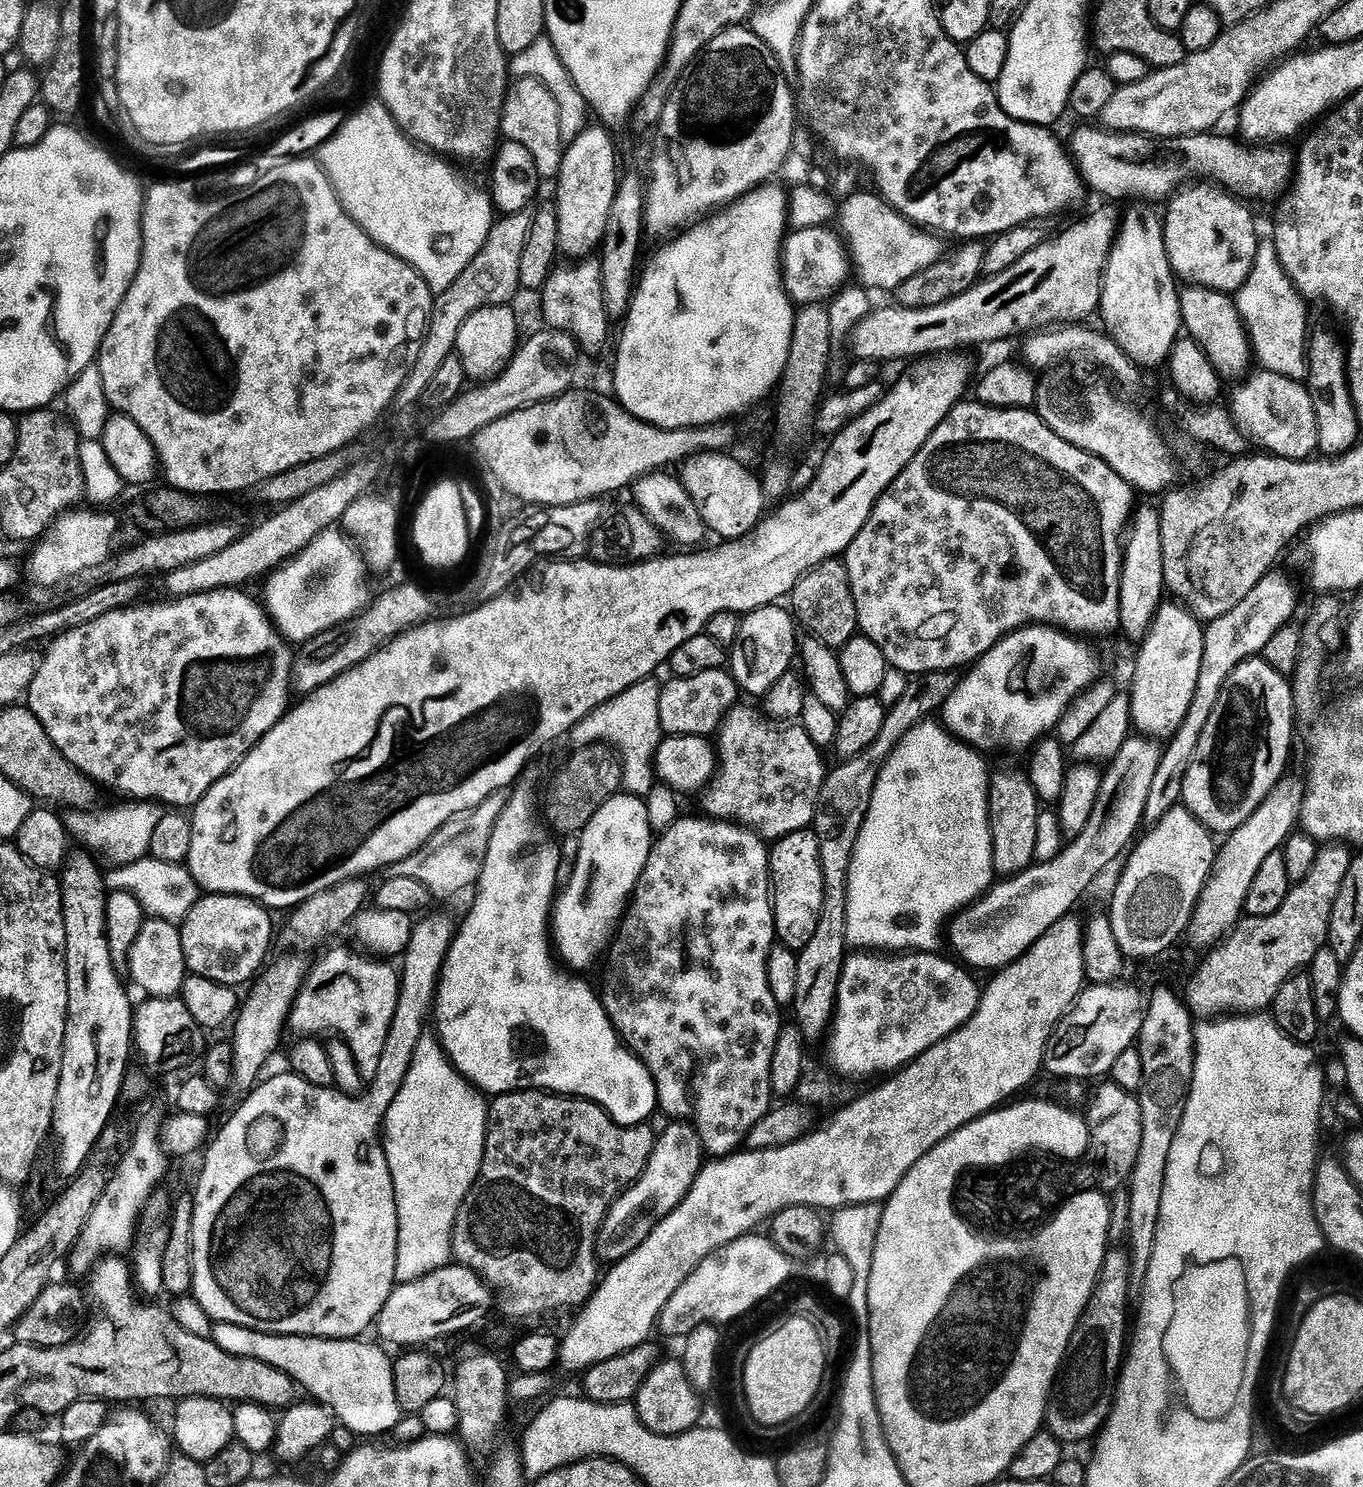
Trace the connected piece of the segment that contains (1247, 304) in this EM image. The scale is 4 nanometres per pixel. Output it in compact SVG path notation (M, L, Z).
M1261 239L1256 245L1256 262L1252 265L1252 273L1248 276L1246 283L1235 293L1234 301L1239 319L1248 327L1248 336L1252 339L1252 348L1256 351L1256 356L1261 360L1263 367L1270 372L1286 375L1286 370L1290 368L1292 372L1300 372L1307 377L1310 372L1309 357L1306 349L1310 344L1310 331L1308 332L1308 308L1305 297L1296 290L1295 284L1289 280L1284 273L1284 267L1280 264L1280 259L1276 253L1275 239Z

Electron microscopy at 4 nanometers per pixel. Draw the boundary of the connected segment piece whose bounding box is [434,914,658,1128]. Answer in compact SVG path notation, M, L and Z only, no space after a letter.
M474 914L474 918L469 918L467 915L463 917L460 933L459 930L455 933L439 976L439 1007L435 1009L434 1020L440 1023L440 1037L438 1037L438 1040L453 1067L465 1080L484 1094L488 1092L487 1094L492 1096L500 1096L503 1092L543 1090L545 1092L555 1092L562 1096L574 1096L584 1100L592 1100L611 1116L615 1124L623 1125L625 1128L633 1128L636 1125L643 1125L645 1122L651 1121L652 1111L655 1113L658 1107L655 1086L649 1080L647 1070L627 1047L622 1046L615 1028L609 1022L608 1017L604 1015L604 1005L598 999L597 993L595 996L582 981L571 980L567 976L569 973L554 959L550 940L542 940L542 924L510 924L508 926L508 924L496 922L496 926L492 926L492 920L488 920L488 918L478 920L478 918L480 918L480 914Z

